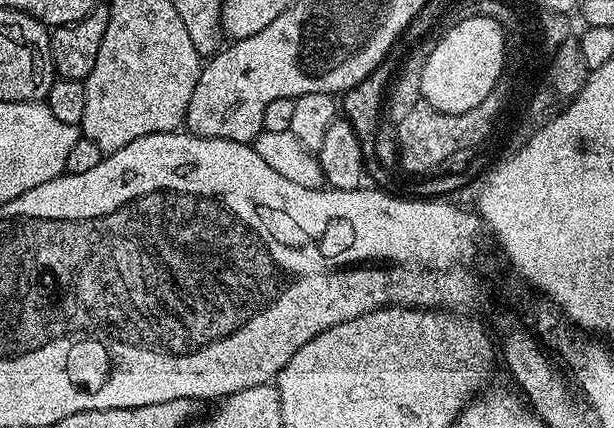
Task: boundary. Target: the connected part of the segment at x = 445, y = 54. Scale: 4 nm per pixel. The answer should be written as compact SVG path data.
M477 16L464 17L459 19L458 24L453 24L441 36L437 45L432 45L431 51L425 57L425 64L422 65L421 94L423 99L431 104L437 111L447 114L462 114L465 110L471 110L483 102L487 94L497 84L505 66L505 44L507 37L501 24L491 17Z

